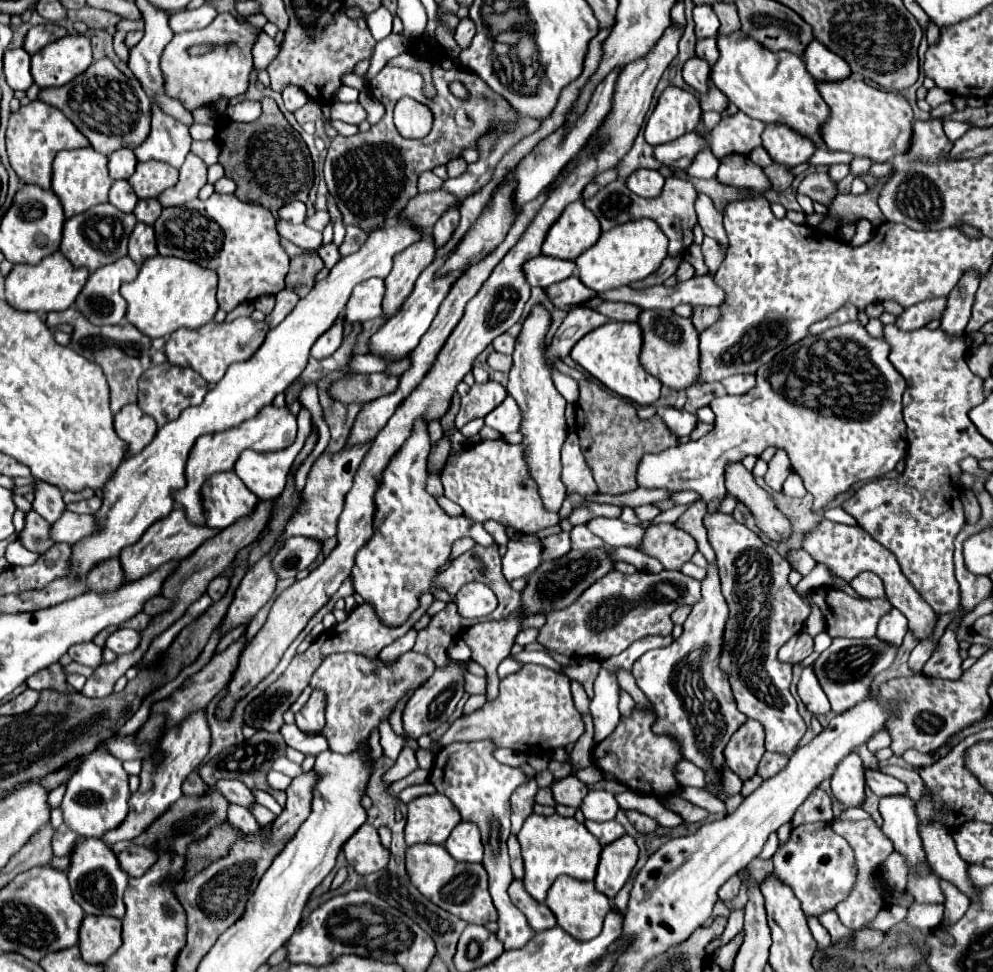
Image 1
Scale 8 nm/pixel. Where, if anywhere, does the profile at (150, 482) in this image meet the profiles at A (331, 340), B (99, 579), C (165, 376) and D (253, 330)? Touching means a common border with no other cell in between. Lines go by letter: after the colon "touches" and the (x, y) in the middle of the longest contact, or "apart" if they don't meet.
A: touches (321, 335)
B: touches (99, 563)
C: touches (185, 408)
D: touches (243, 360)

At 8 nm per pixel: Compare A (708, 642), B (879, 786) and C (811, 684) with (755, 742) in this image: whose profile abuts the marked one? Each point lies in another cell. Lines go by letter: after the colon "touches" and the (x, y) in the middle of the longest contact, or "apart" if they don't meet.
A: touches (729, 741)
B: apart
C: apart

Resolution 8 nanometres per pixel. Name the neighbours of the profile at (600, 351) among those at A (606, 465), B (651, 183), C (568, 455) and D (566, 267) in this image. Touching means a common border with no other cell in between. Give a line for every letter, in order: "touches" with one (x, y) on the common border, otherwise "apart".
A: touches (618, 394)
B: apart
C: apart
D: apart

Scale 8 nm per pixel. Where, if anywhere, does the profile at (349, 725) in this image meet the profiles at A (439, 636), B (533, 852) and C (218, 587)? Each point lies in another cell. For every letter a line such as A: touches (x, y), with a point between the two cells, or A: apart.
A: touches (426, 655)
B: apart
C: apart

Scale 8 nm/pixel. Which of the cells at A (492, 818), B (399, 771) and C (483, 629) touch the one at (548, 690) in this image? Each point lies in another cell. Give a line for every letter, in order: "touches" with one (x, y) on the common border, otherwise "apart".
A: touches (463, 741)
B: touches (416, 759)
C: touches (498, 693)

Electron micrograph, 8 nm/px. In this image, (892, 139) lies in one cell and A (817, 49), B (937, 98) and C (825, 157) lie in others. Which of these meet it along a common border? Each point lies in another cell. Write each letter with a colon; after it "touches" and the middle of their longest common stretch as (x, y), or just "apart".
A: touches (833, 80)
B: apart
C: touches (838, 151)

